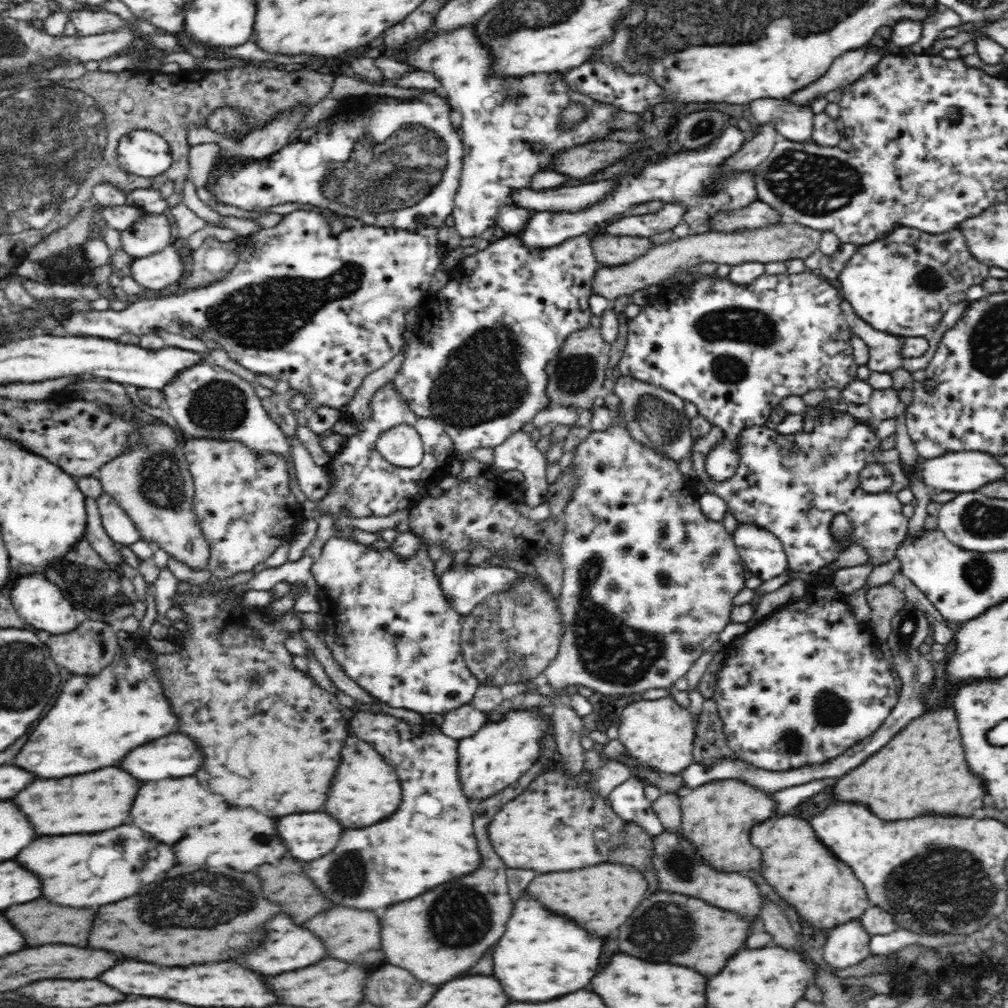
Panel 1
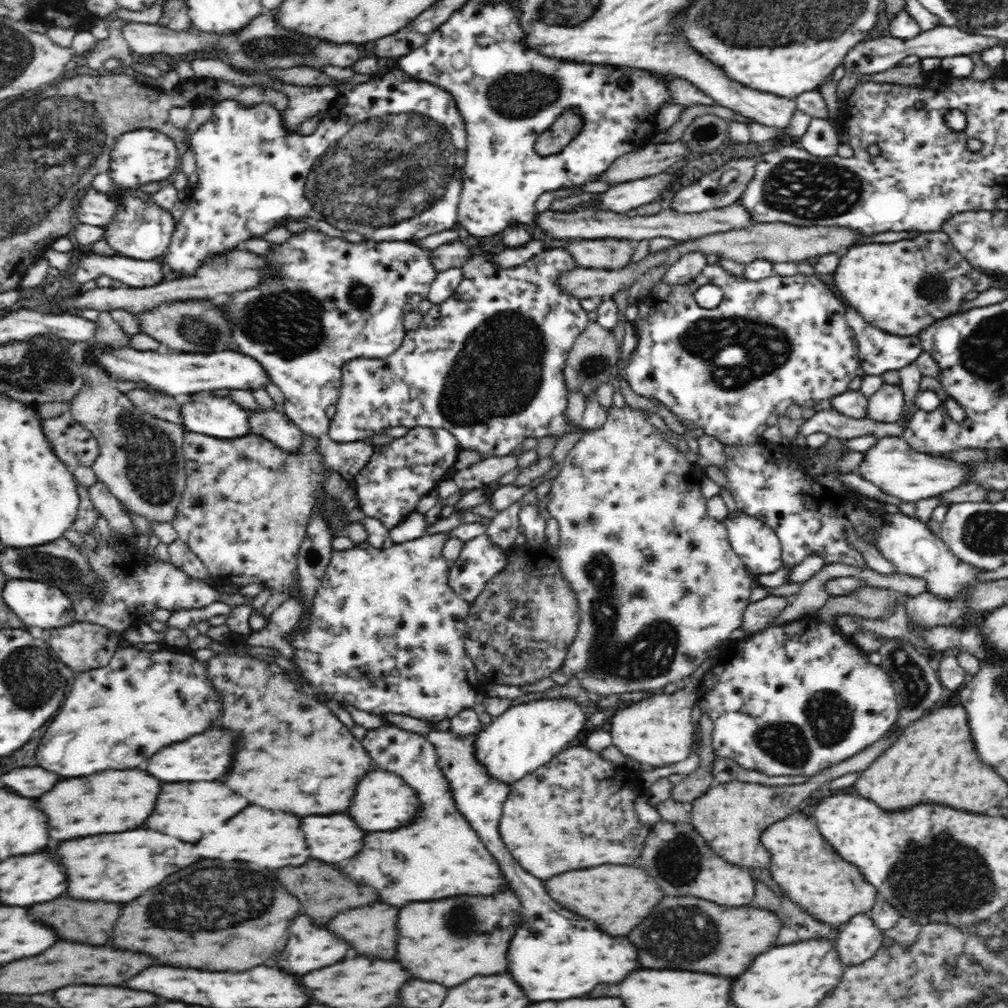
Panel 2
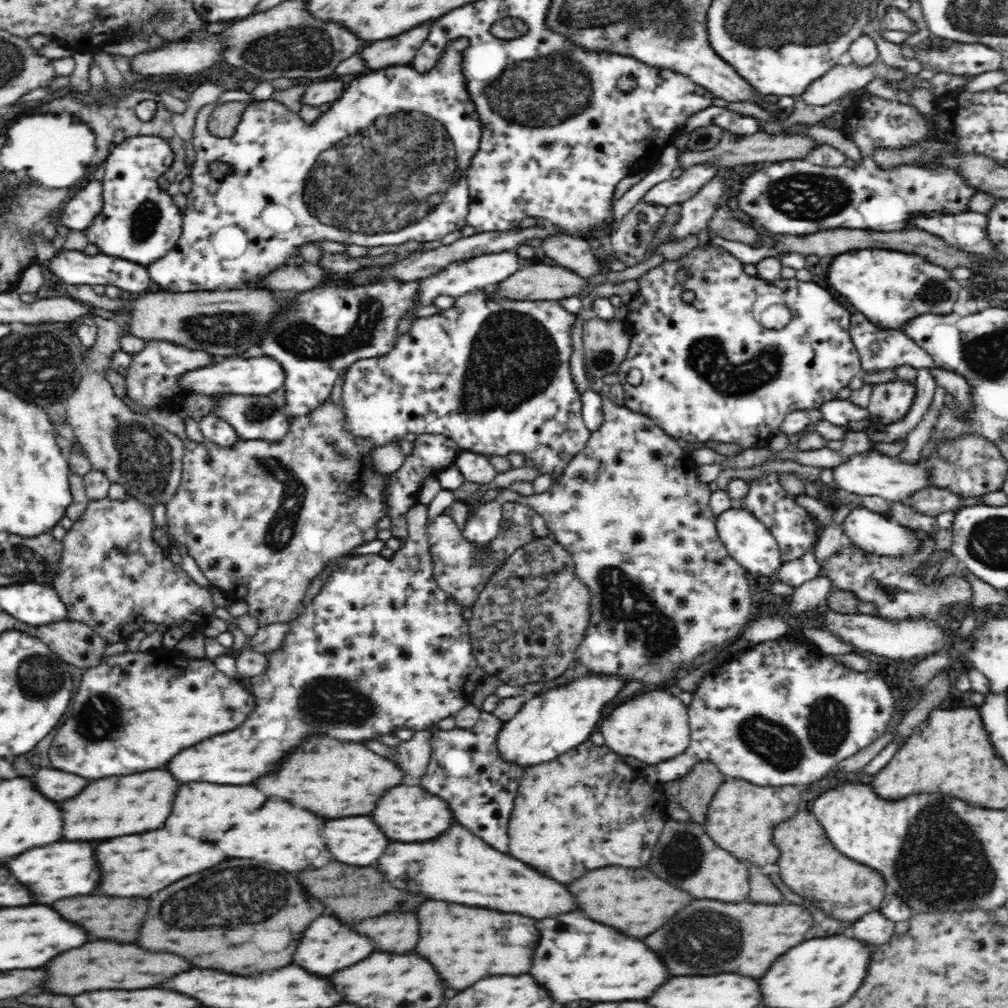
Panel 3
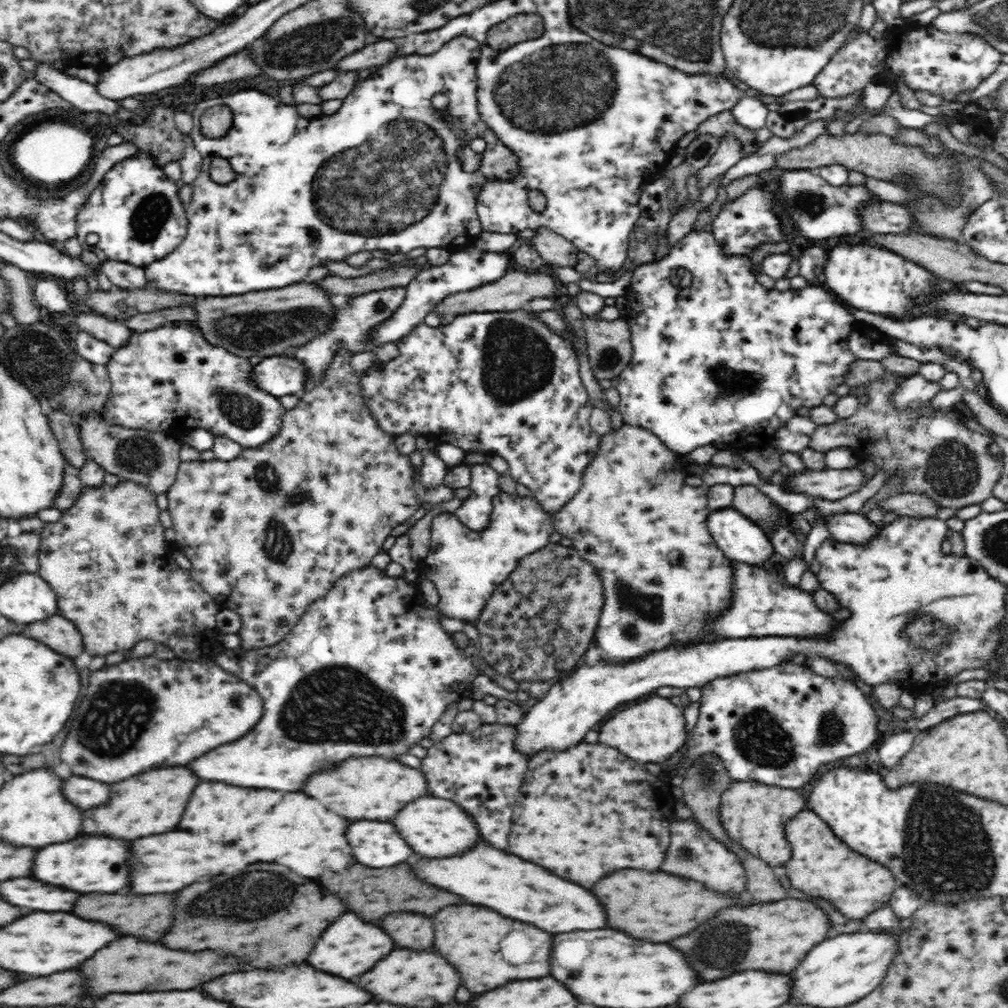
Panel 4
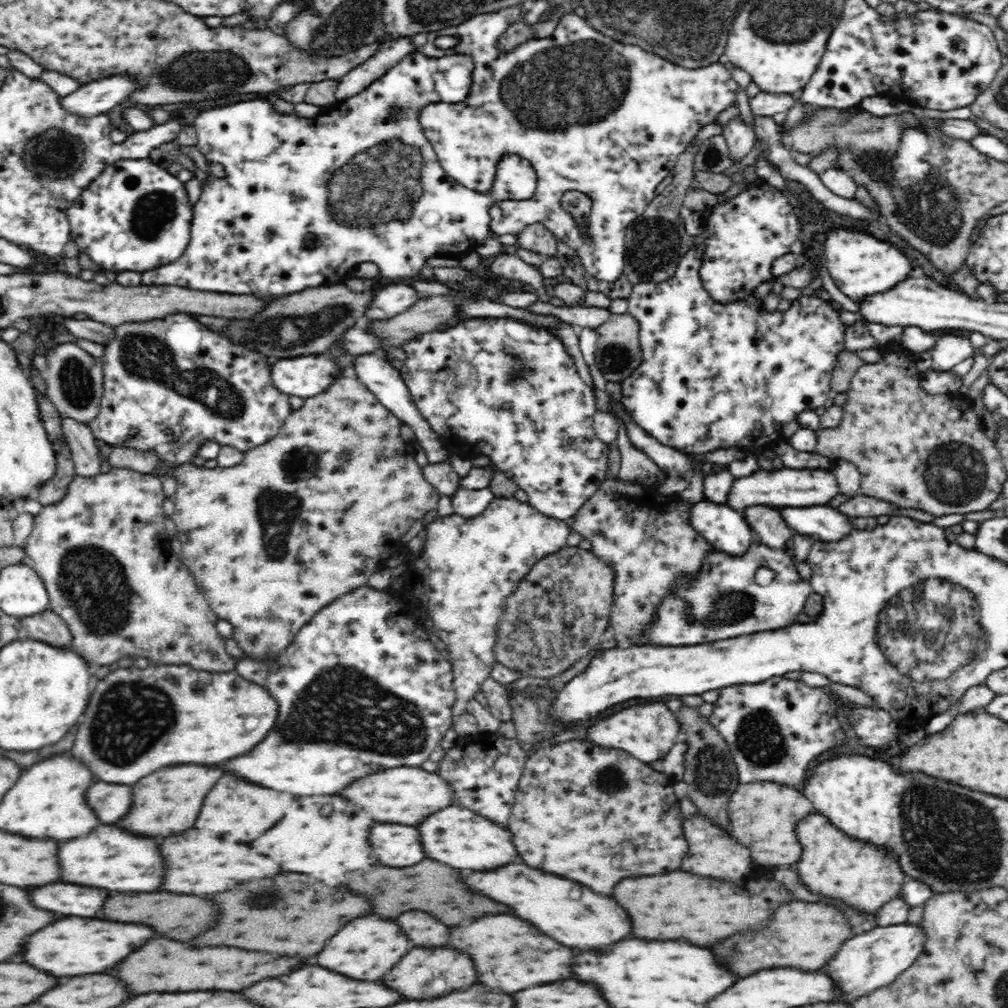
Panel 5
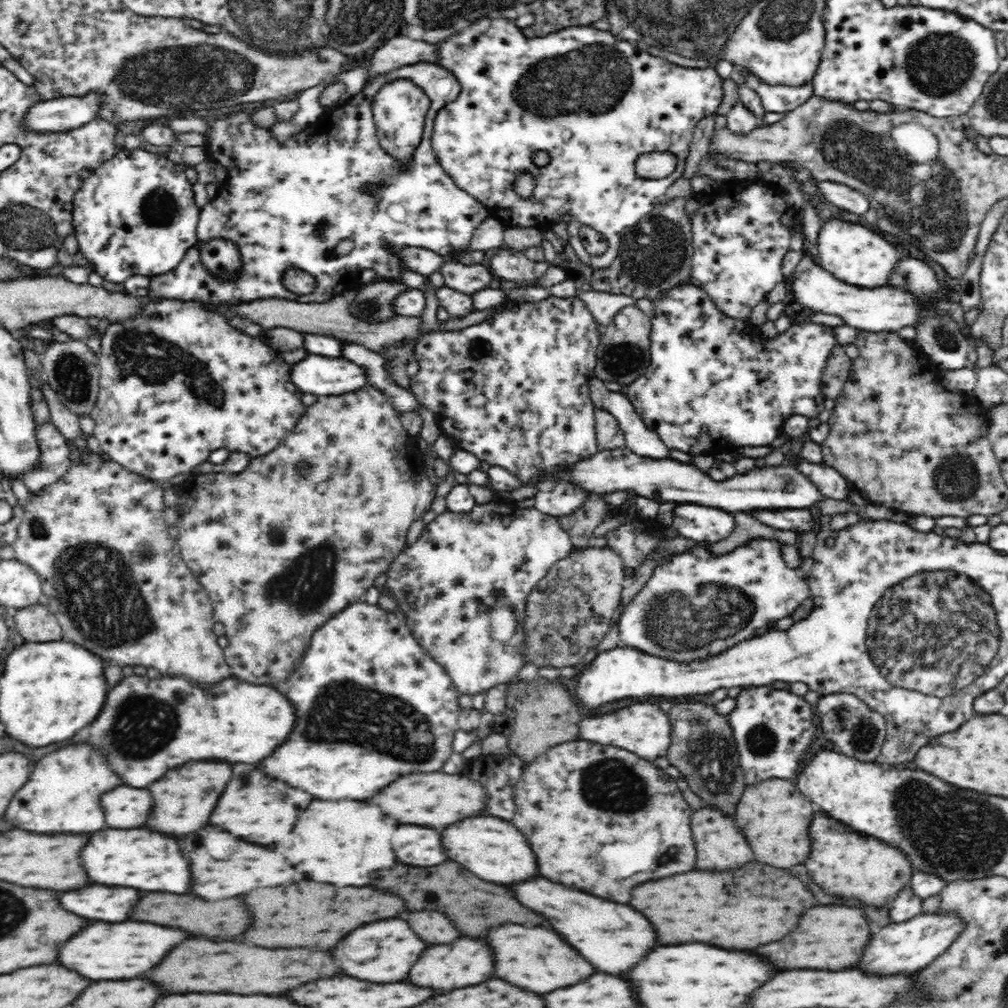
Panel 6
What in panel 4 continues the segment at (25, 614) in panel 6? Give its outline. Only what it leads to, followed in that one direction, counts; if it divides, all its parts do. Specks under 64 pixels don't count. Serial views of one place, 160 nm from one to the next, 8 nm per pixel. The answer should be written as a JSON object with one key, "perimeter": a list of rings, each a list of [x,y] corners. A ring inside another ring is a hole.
{"perimeter":[[[50,616],[42,622],[34,622],[30,628],[30,636],[38,638],[46,646],[64,656],[78,656],[84,650],[82,647],[82,633],[73,622],[63,616]]]}

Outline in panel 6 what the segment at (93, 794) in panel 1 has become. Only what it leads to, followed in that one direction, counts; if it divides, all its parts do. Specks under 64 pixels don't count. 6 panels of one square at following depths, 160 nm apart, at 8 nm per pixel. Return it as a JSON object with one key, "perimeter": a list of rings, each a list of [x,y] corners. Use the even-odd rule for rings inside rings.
{"perimeter":[[[191,761],[179,771],[178,768],[170,770],[158,782],[148,786],[154,796],[154,810],[148,818],[148,828],[164,834],[190,834],[204,828],[210,820],[210,810],[214,810],[214,802],[218,802],[218,794],[222,794],[222,786],[230,782],[230,770],[230,764],[211,761]]]}

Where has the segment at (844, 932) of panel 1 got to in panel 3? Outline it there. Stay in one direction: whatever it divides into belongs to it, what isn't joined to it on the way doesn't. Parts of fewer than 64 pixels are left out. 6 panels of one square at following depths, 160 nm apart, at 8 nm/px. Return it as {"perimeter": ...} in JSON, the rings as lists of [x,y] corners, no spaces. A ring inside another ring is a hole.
{"perimeter":[[[880,910],[862,916],[853,926],[850,935],[874,947],[887,943],[895,934],[895,922],[888,920]]]}

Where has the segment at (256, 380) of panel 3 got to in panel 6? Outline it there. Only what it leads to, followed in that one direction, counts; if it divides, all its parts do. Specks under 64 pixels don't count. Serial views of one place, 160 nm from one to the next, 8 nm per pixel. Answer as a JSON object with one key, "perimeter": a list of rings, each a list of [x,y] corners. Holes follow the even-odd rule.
{"perimeter":[[[309,353],[291,368],[291,382],[302,393],[343,395],[367,388],[370,377],[362,367],[344,357],[327,357]]]}

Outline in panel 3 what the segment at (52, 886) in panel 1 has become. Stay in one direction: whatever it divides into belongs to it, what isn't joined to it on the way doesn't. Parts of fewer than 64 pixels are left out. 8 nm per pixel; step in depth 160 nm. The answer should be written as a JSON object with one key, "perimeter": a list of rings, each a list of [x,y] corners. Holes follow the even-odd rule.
{"perimeter":[[[152,830],[144,834],[132,834],[122,838],[110,838],[96,844],[96,860],[102,870],[102,884],[98,890],[110,896],[144,896],[162,890],[162,886],[170,886],[170,882],[178,882],[178,878],[186,878],[186,874],[196,874],[206,868],[212,868],[216,862],[216,854],[220,852],[216,846],[190,842],[190,838],[182,838],[182,834],[174,834],[170,830]]]}

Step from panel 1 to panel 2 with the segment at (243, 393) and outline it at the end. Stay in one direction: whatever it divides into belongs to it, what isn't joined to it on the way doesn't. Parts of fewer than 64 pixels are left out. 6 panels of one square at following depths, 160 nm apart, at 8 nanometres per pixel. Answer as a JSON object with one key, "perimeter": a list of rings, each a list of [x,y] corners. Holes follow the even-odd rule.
{"perimeter":[[[193,394],[183,406],[181,417],[186,431],[226,440],[250,434],[248,410],[230,397],[216,398],[209,394]]]}

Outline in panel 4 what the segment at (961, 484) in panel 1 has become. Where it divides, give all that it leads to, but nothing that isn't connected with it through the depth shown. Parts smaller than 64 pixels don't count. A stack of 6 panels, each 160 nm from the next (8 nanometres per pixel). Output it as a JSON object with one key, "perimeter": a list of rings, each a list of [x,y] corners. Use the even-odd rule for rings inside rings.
{"perimeter":[[[830,468],[790,473],[778,485],[780,489],[790,488],[786,493],[804,493],[812,500],[824,499],[832,502],[857,492],[860,486],[864,486],[864,476],[860,470]]]}

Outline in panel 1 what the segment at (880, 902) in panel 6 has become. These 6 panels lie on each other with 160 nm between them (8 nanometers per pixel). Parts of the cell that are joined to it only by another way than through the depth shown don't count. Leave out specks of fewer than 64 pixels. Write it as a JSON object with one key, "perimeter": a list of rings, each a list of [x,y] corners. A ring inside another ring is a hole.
{"perimeter":[[[778,816],[770,818],[764,824],[756,826],[750,834],[752,844],[762,850],[762,874],[770,886],[778,890],[778,894],[792,904],[798,914],[808,920],[814,928],[834,928],[835,926],[850,922],[862,916],[865,910],[870,907],[870,902],[866,902],[866,890],[858,878],[854,878],[854,872],[850,866],[846,866],[842,860],[834,858],[822,842],[818,842],[818,836],[814,834],[814,828],[810,822],[794,816]]]}

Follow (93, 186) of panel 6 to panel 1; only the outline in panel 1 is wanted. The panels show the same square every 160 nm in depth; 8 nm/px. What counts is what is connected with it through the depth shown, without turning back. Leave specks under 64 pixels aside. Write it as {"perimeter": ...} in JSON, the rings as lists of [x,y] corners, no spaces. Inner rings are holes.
{"perimeter":[[[134,130],[122,137],[117,159],[122,171],[143,177],[156,177],[173,163],[169,144],[151,130]],[[144,214],[132,226],[120,231],[121,248],[134,259],[156,254],[165,246],[174,244],[175,241],[175,226],[172,221],[167,219],[166,215]]]}

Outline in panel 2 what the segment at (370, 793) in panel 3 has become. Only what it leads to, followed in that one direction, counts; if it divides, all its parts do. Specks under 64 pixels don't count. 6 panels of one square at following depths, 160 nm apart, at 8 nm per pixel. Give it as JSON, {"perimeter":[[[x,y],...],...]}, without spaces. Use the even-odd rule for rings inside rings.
{"perimeter":[[[218,654],[212,660],[206,662],[207,675],[212,681],[213,687],[221,694],[223,698],[222,716],[215,722],[216,726],[213,728],[222,728],[233,730],[236,734],[241,736],[242,740],[236,746],[236,762],[234,768],[230,772],[230,776],[226,776],[226,786],[230,786],[234,792],[246,796],[250,800],[250,804],[256,804],[260,808],[268,808],[268,810],[286,810],[292,812],[296,816],[306,816],[306,814],[336,814],[346,810],[346,798],[350,798],[350,786],[354,786],[354,778],[358,778],[358,774],[362,774],[362,770],[366,770],[366,766],[372,766],[376,769],[377,766],[373,764],[372,757],[367,753],[361,741],[358,741],[352,731],[350,731],[340,720],[332,714],[332,711],[324,706],[324,703],[316,701],[310,695],[304,695],[296,689],[296,683],[288,678],[286,674],[280,674],[280,666],[264,666],[260,662],[260,658],[254,656],[224,656]]]}

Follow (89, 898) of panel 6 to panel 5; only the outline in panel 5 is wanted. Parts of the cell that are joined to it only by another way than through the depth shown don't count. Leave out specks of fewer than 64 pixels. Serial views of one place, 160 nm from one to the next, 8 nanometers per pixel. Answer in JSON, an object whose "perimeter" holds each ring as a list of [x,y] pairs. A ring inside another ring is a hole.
{"perimeter":[[[50,884],[32,890],[32,902],[38,908],[60,912],[66,916],[98,918],[98,906],[106,898],[106,890],[90,890],[74,884]]]}

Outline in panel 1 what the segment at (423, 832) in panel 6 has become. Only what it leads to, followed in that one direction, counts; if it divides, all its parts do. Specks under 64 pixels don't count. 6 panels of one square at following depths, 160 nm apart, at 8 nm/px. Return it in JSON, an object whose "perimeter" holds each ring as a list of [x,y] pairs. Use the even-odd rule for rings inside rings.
{"perimeter":[[[322,812],[290,814],[278,820],[278,832],[288,846],[288,852],[300,860],[310,860],[318,858],[318,854],[326,854],[326,850],[334,846],[338,830],[342,830],[342,826],[338,826],[338,822]]]}

